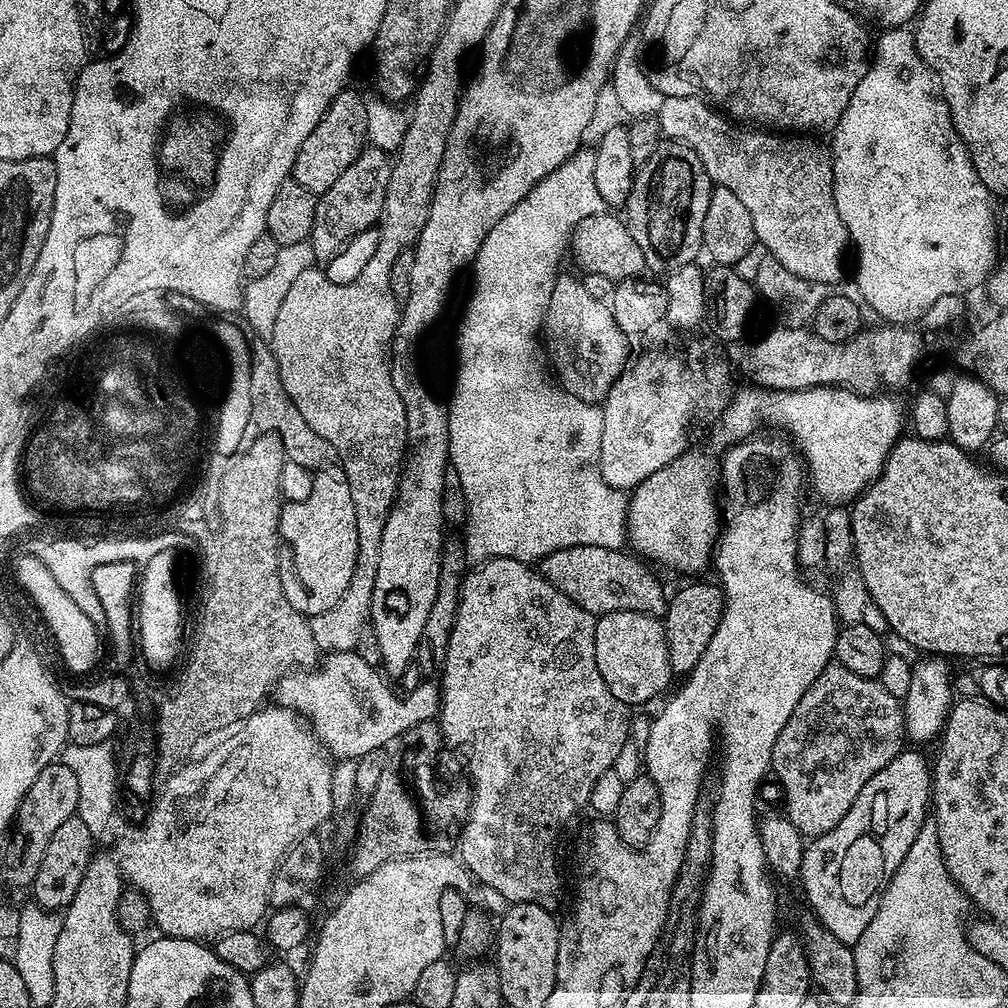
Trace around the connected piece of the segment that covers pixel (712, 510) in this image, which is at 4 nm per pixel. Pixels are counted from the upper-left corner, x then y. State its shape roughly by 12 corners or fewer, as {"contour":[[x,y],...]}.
{"contour":[[692,451],[631,489],[628,540],[680,572],[722,532],[717,461]]}

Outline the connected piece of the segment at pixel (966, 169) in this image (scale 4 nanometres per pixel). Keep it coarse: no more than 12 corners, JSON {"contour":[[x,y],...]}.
{"contour":[[852,96],[831,133],[859,299],[908,326],[997,263],[948,106]]}

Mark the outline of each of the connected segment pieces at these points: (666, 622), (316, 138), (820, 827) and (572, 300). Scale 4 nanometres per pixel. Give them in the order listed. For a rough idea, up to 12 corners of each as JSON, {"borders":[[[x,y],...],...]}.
{"borders":[[[719,583],[671,593],[662,623],[673,673],[698,666],[723,613]],[[338,93],[291,179],[330,190],[364,151],[365,97]],[[827,664],[774,742],[783,815],[834,830],[905,744],[901,701]],[[557,275],[542,329],[555,379],[600,404],[630,338],[583,279]]]}

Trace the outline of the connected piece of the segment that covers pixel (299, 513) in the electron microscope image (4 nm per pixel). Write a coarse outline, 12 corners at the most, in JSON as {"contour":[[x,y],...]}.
{"contour":[[280,513],[307,615],[346,594],[358,558],[352,516]]}

